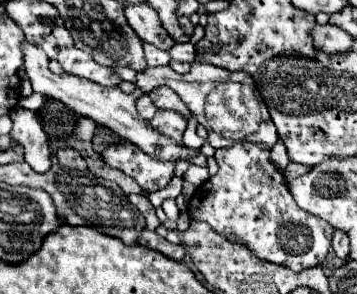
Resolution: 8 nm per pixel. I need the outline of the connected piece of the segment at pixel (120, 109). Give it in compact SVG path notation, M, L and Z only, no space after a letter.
M24 43L24 65L26 65L26 73L28 73L28 79L34 87L34 91L38 93L44 93L52 99L58 99L62 101L64 105L68 105L74 113L78 115L84 115L84 117L90 117L92 121L96 121L98 125L104 125L104 127L110 127L114 133L118 133L120 137L128 139L130 143L138 145L144 153L156 157L156 159L162 159L162 161L180 161L180 159L192 159L194 165L202 165L206 167L206 157L196 151L196 149L188 149L186 145L182 143L176 143L172 139L166 139L162 135L158 135L148 121L144 121L136 107L134 107L134 101L136 101L144 93L136 88L135 91L129 95L122 93L118 87L102 87L98 83L92 83L92 81L86 81L84 77L74 77L74 75L54 75L50 73L48 69L48 63L50 59L46 57L46 53L42 53L42 49L30 45L30 43Z

